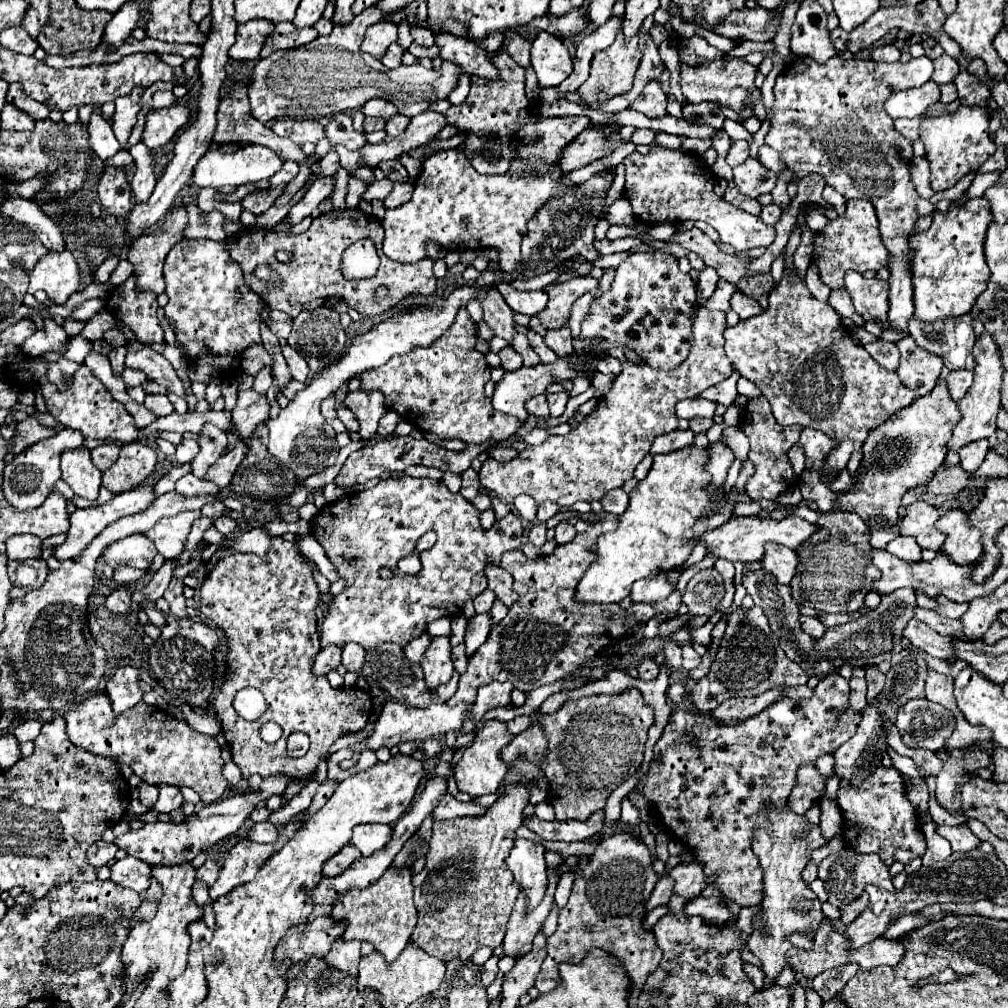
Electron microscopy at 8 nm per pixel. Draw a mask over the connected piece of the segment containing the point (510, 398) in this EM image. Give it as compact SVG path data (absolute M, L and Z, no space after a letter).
M569 355L553 363L539 363L535 367L521 367L517 371L505 373L503 379L495 383L495 393L491 399L493 407L501 413L515 415L519 421L525 421L529 417L525 403L531 397L545 393L545 389L553 383L553 377L559 379L583 377L583 373L569 369L567 365L569 359L577 361L577 355Z

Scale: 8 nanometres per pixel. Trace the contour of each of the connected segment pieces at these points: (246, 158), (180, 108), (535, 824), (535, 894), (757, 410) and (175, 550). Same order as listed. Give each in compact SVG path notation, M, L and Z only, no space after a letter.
M247 145L233 153L207 151L207 155L203 155L203 159L195 167L193 181L199 187L221 189L225 185L245 185L245 183L257 183L261 179L269 179L271 175L275 175L279 171L279 167L283 167L283 159L279 159L279 155L275 155L275 151L271 151L263 145Z
M173 105L169 109L149 111L145 117L141 141L149 149L159 149L167 145L183 125L189 123L189 117L191 113L185 105Z
M595 811L595 815L591 815L591 819L587 819L583 823L579 823L579 821L545 823L533 815L533 817L525 817L523 825L545 841L585 841L603 829L605 811Z
M515 839L511 855L505 859L505 863L513 871L515 883L525 891L529 909L539 905L549 883L545 847L539 841Z
M755 397L749 401L749 405L745 407L745 419L743 419L741 427L743 427L743 431L751 443L749 459L755 463L755 475L745 485L747 495L755 501L757 499L771 499L773 501L789 487L799 485L799 477L793 473L791 463L787 459L787 453L799 441L801 427L799 425L789 425L789 427L779 425L775 421L775 417L771 413L771 405L767 403L765 397Z
M183 511L173 517L161 518L161 525L155 525L149 533L145 533L157 547L157 551L165 559L175 559L187 541L193 521L201 517L201 511Z

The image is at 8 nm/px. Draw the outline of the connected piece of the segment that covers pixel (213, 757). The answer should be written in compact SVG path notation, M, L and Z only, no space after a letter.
M95 691L85 701L73 705L67 713L63 713L63 719L67 723L69 741L75 747L129 765L133 773L145 783L171 783L177 787L191 787L207 805L219 801L227 789L227 779L223 777L221 747L215 737L193 731L185 721L175 719L163 709L139 703L133 709L115 715L107 693Z

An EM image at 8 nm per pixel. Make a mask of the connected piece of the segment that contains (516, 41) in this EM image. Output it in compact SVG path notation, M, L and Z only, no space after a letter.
M509 35L505 41L503 41L503 47L505 51L521 65L521 67L527 67L531 61L529 61L529 47L531 43L527 43L527 39L521 39L519 35Z

